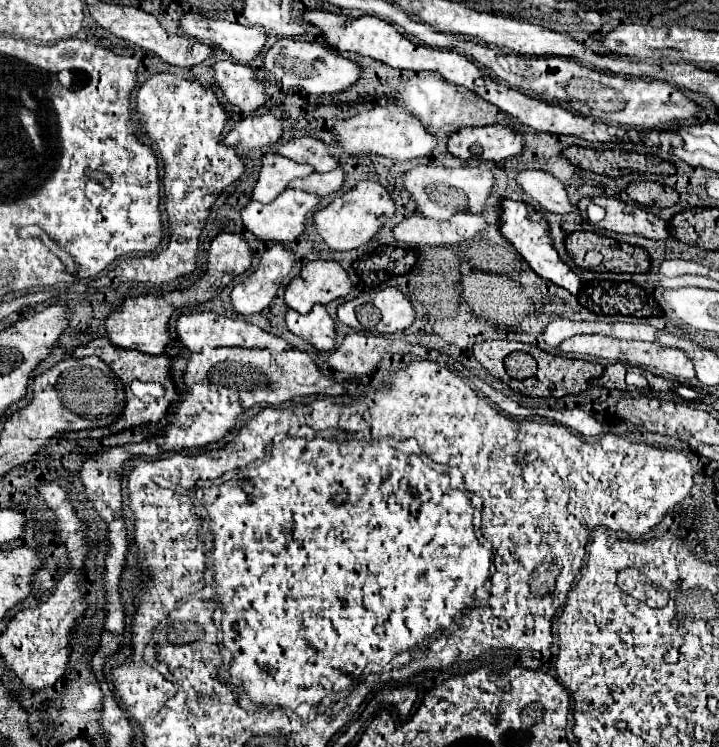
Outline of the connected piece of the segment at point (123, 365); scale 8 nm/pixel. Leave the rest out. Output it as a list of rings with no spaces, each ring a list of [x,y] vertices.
[[[105,337],[93,339],[87,345],[73,349],[73,357],[87,357],[87,355],[97,355],[101,361],[105,361],[125,385],[135,379],[171,383],[167,355],[147,355],[139,351],[117,349]]]

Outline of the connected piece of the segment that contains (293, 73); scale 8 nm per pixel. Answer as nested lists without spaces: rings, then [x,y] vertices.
[[[281,39],[277,41],[263,59],[263,73],[281,89],[289,87],[301,87],[307,93],[321,95],[321,93],[337,93],[345,91],[349,85],[353,85],[359,79],[359,65],[327,51],[321,43],[309,43],[309,41],[297,41],[297,39]]]

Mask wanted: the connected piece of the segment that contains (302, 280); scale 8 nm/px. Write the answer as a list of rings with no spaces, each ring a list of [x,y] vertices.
[[[309,261],[285,287],[283,301],[287,307],[305,315],[313,305],[327,305],[337,297],[345,297],[349,291],[351,281],[337,261]]]

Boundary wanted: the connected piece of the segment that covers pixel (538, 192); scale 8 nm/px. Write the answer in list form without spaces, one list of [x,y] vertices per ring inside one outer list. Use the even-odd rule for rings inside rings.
[[[527,169],[527,171],[519,171],[515,179],[517,179],[519,187],[531,199],[535,199],[545,211],[551,211],[551,213],[573,211],[573,205],[567,199],[565,187],[551,173]]]

